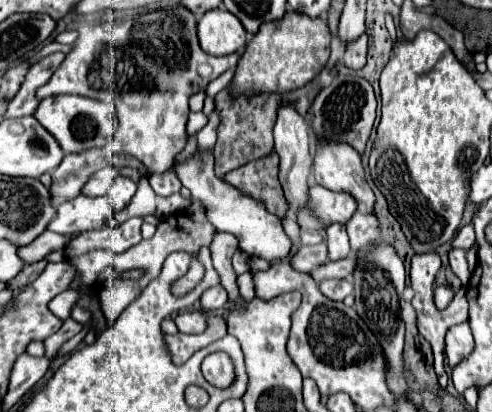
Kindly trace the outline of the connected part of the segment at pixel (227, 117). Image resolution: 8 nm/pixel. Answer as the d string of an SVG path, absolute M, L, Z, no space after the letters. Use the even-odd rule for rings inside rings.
M313 84L295 90L295 92L287 92L283 96L277 94L259 94L259 96L239 96L233 98L231 92L225 88L217 94L215 98L215 108L221 114L221 124L217 128L217 144L215 144L215 172L219 178L223 178L227 172L251 162L251 160L259 160L267 154L271 154L273 150L273 126L275 126L275 118L277 118L277 110L281 104L285 102L293 102L295 110L305 116L307 108L309 108L309 100L307 100L307 90Z

